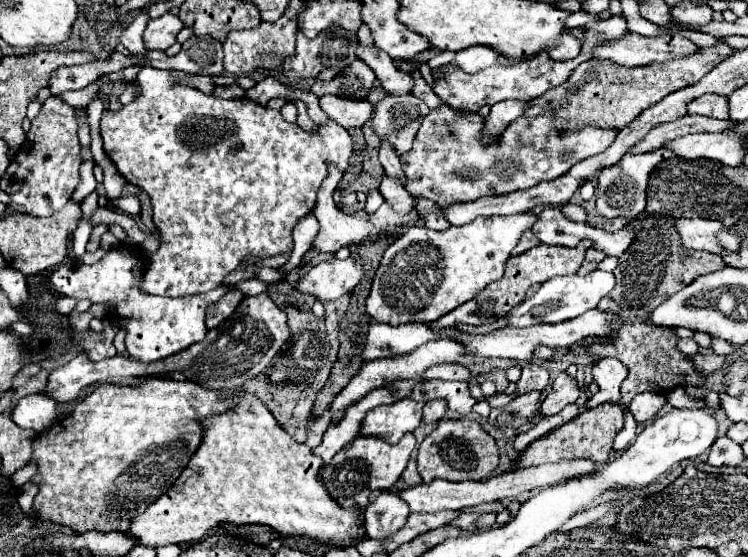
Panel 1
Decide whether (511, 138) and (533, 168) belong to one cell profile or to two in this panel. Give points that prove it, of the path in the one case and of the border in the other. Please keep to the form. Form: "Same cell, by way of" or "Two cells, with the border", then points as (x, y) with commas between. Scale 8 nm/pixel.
Same cell, by way of (517, 161)

